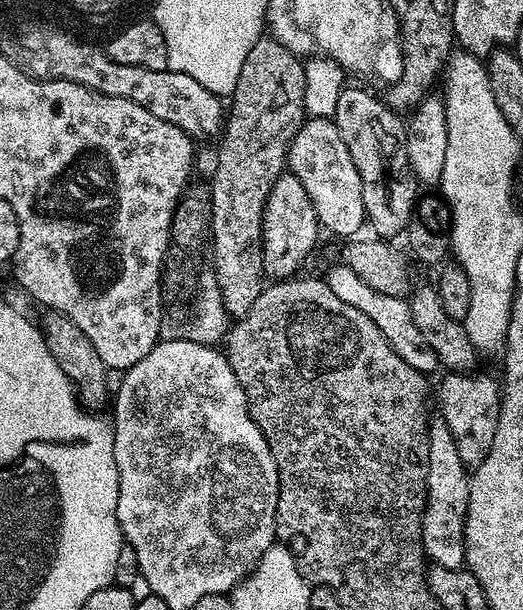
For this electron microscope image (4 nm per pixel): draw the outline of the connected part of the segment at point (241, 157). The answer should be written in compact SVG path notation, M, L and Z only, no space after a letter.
M263 36L258 39L252 52L248 52L248 60L244 60L244 68L240 68L240 80L236 80L236 88L228 102L224 129L217 143L219 144L218 163L214 166L214 179L210 182L210 190L208 189L210 199L208 238L211 243L214 241L214 267L212 267L214 282L218 285L227 315L234 320L248 313L252 304L256 304L256 296L260 296L264 288L262 213L272 184L287 169L286 153L290 150L292 140L308 117L304 104L304 86L303 59L288 48L284 48L284 44L280 44L276 39Z

